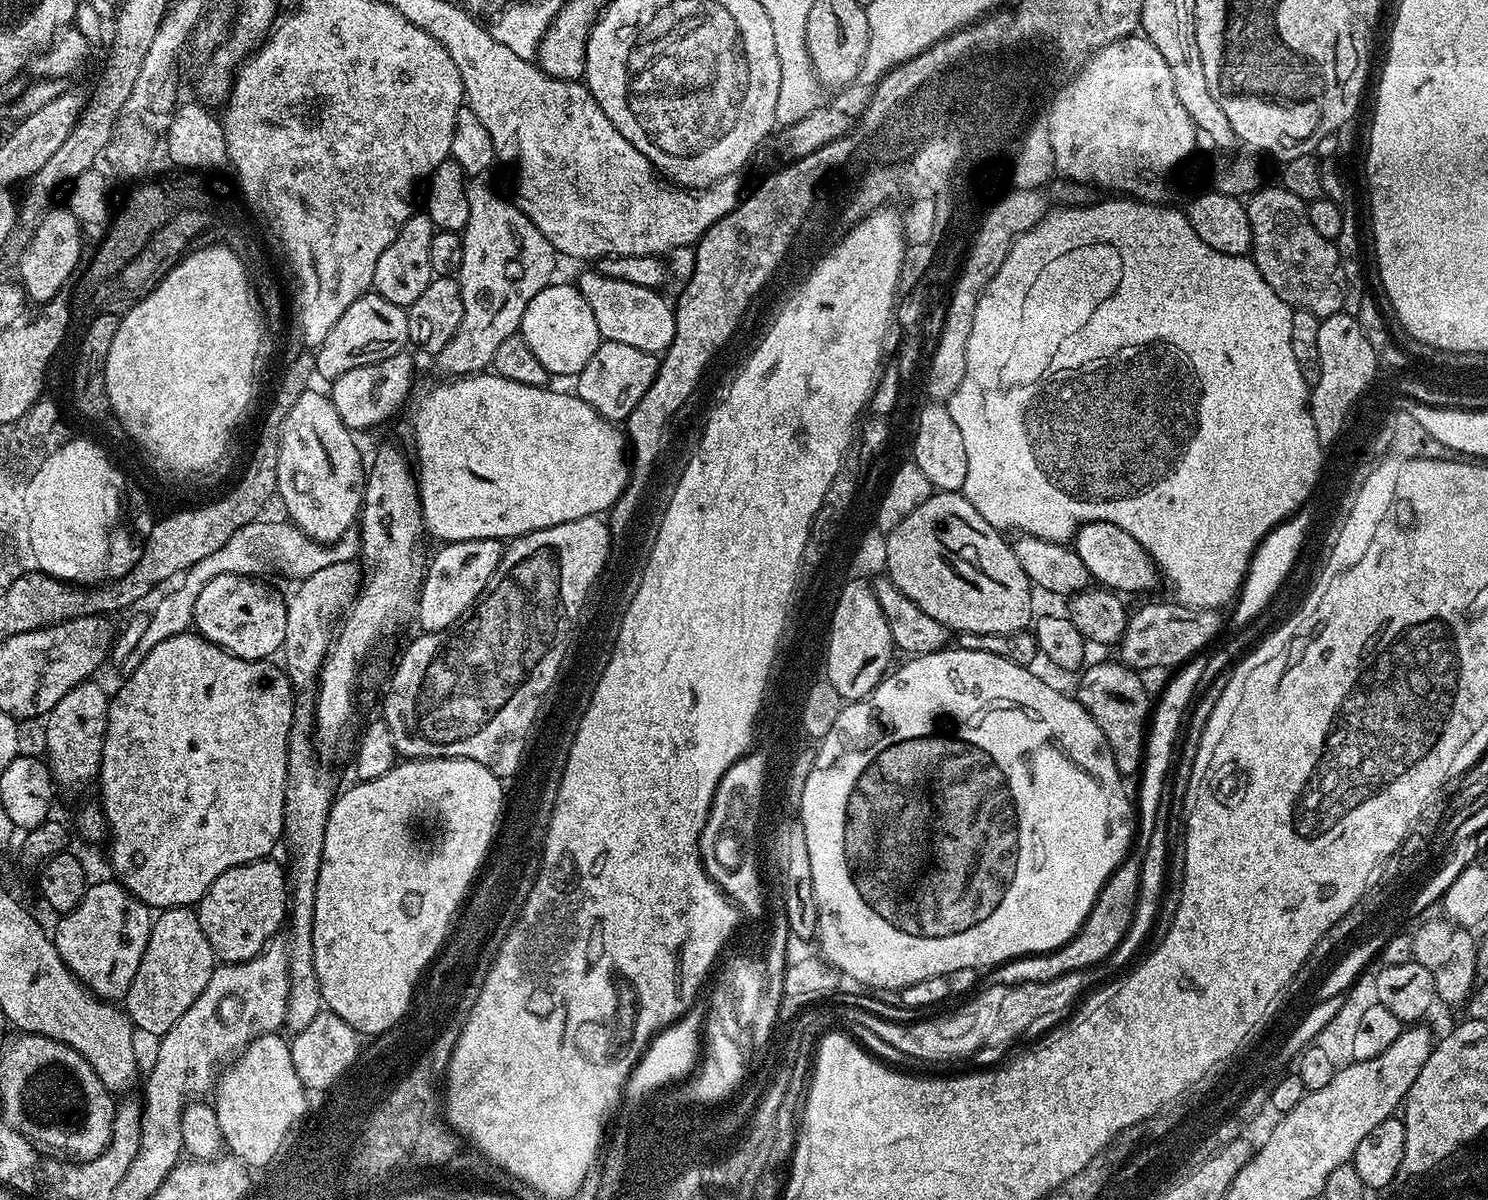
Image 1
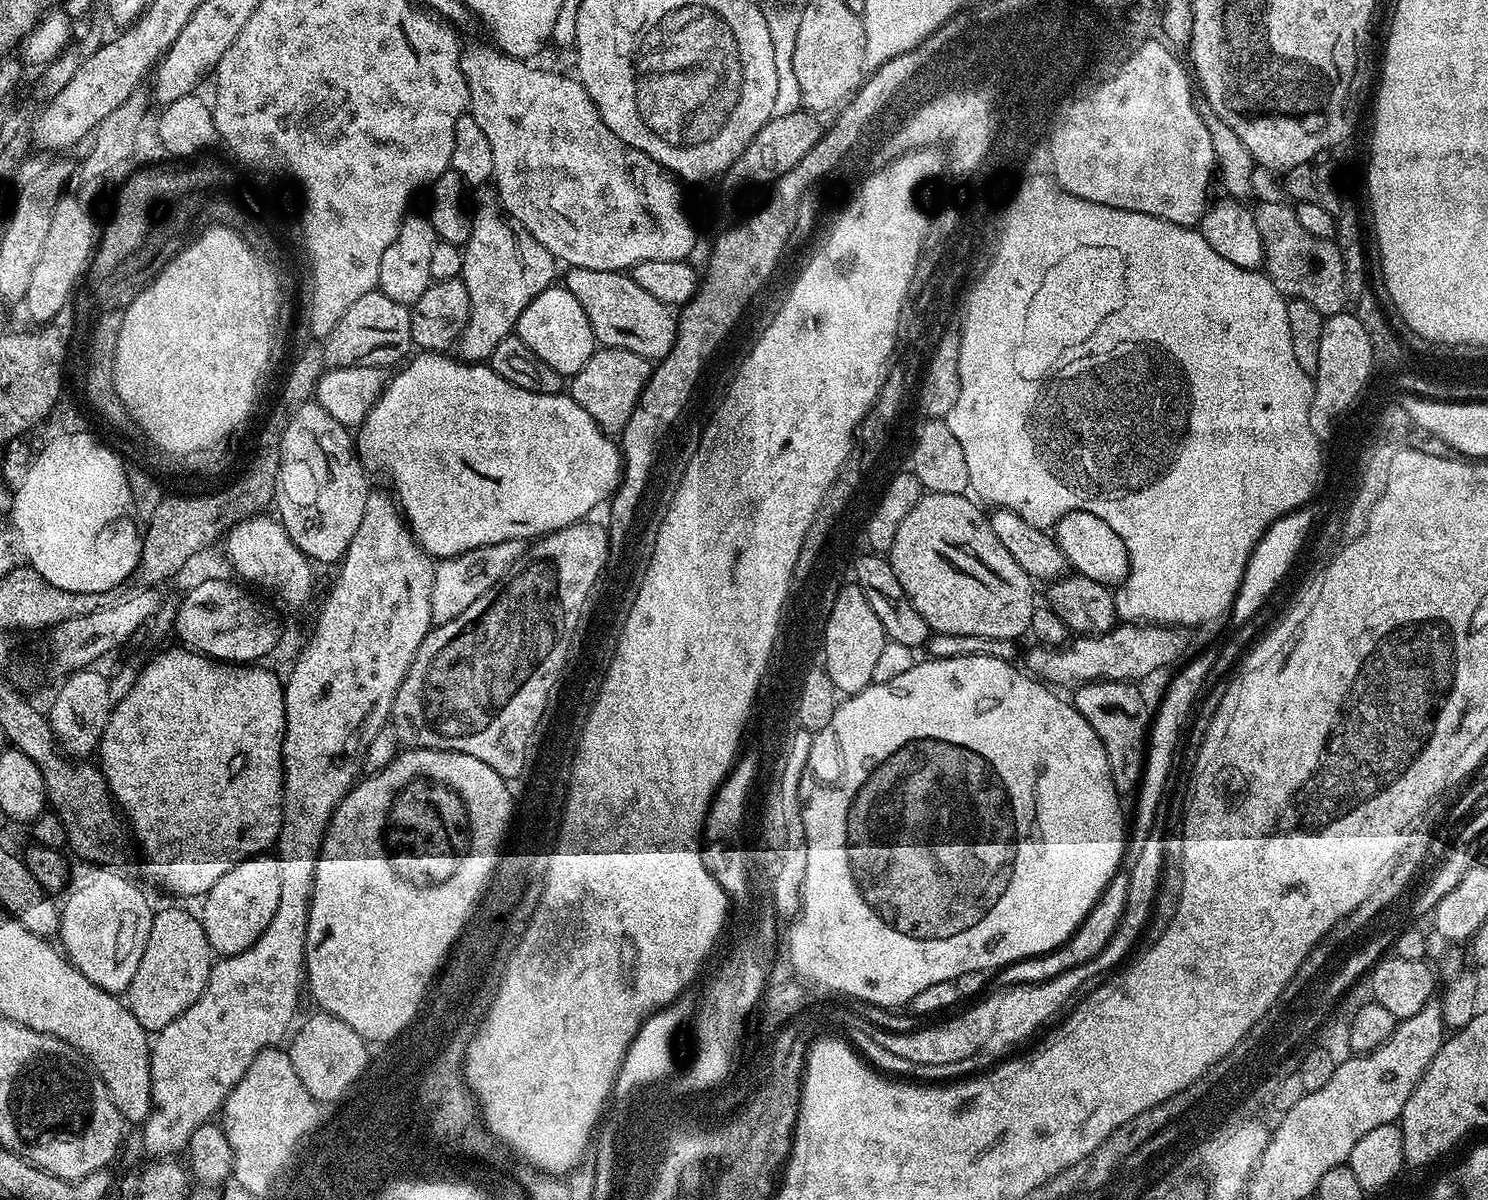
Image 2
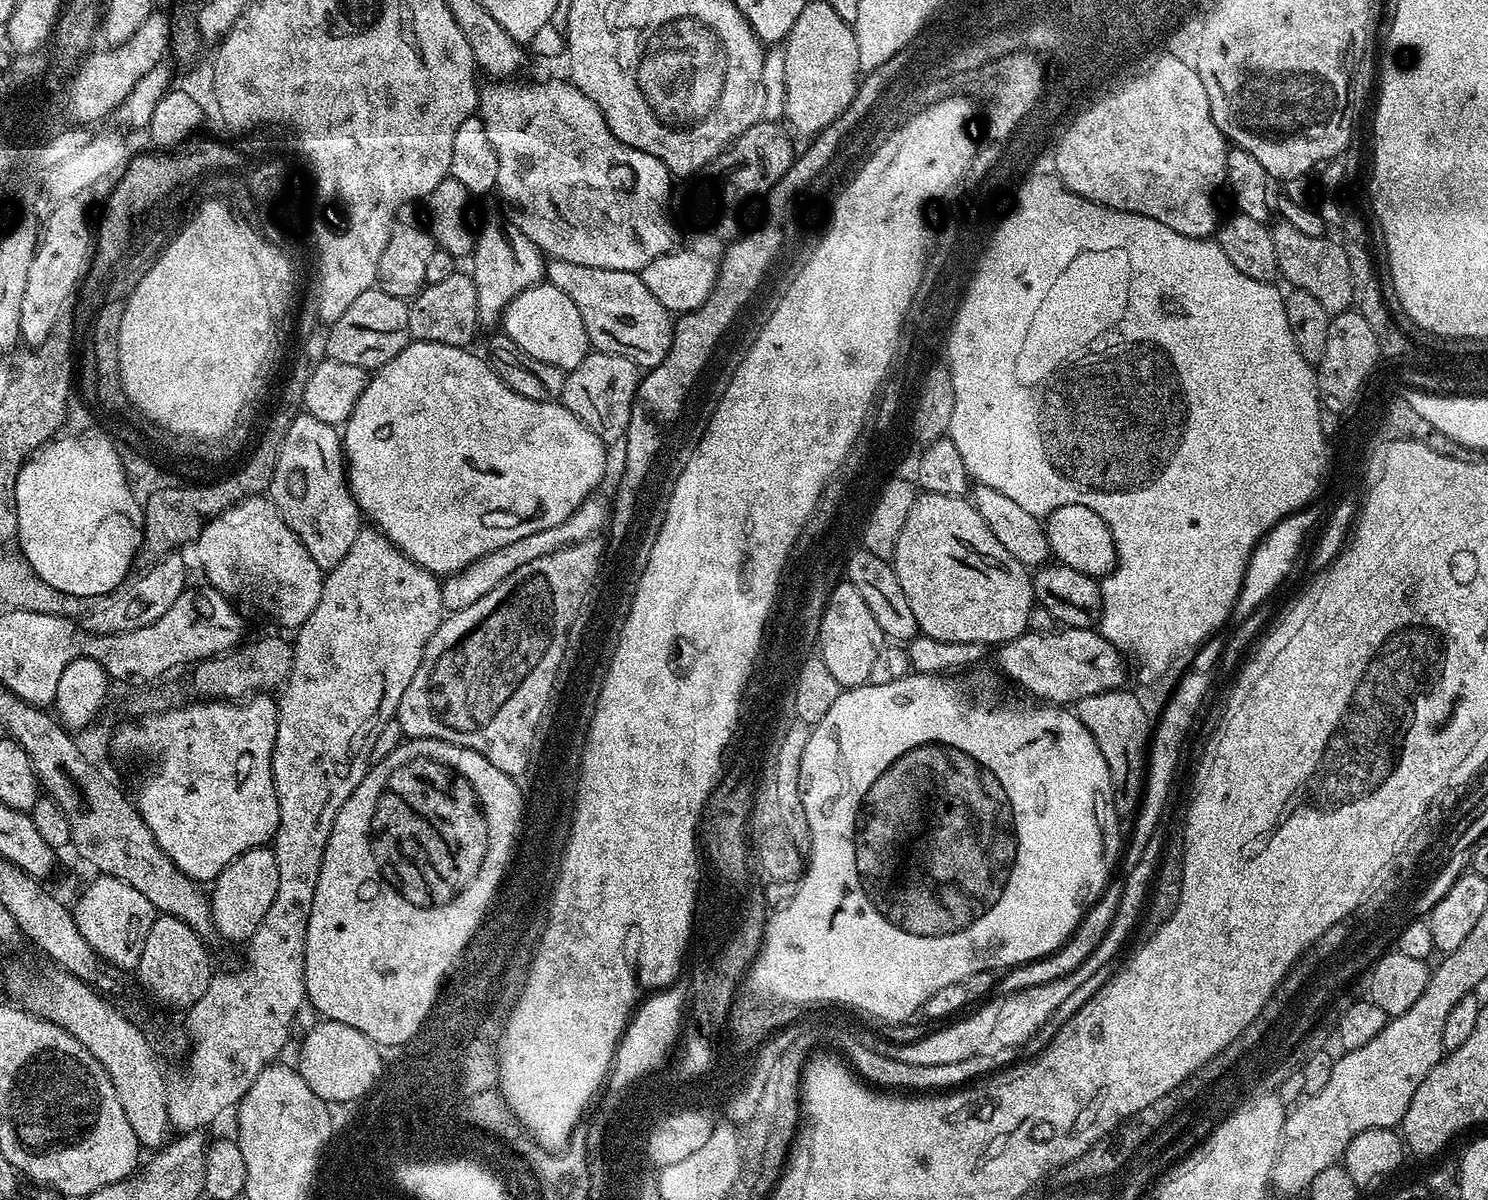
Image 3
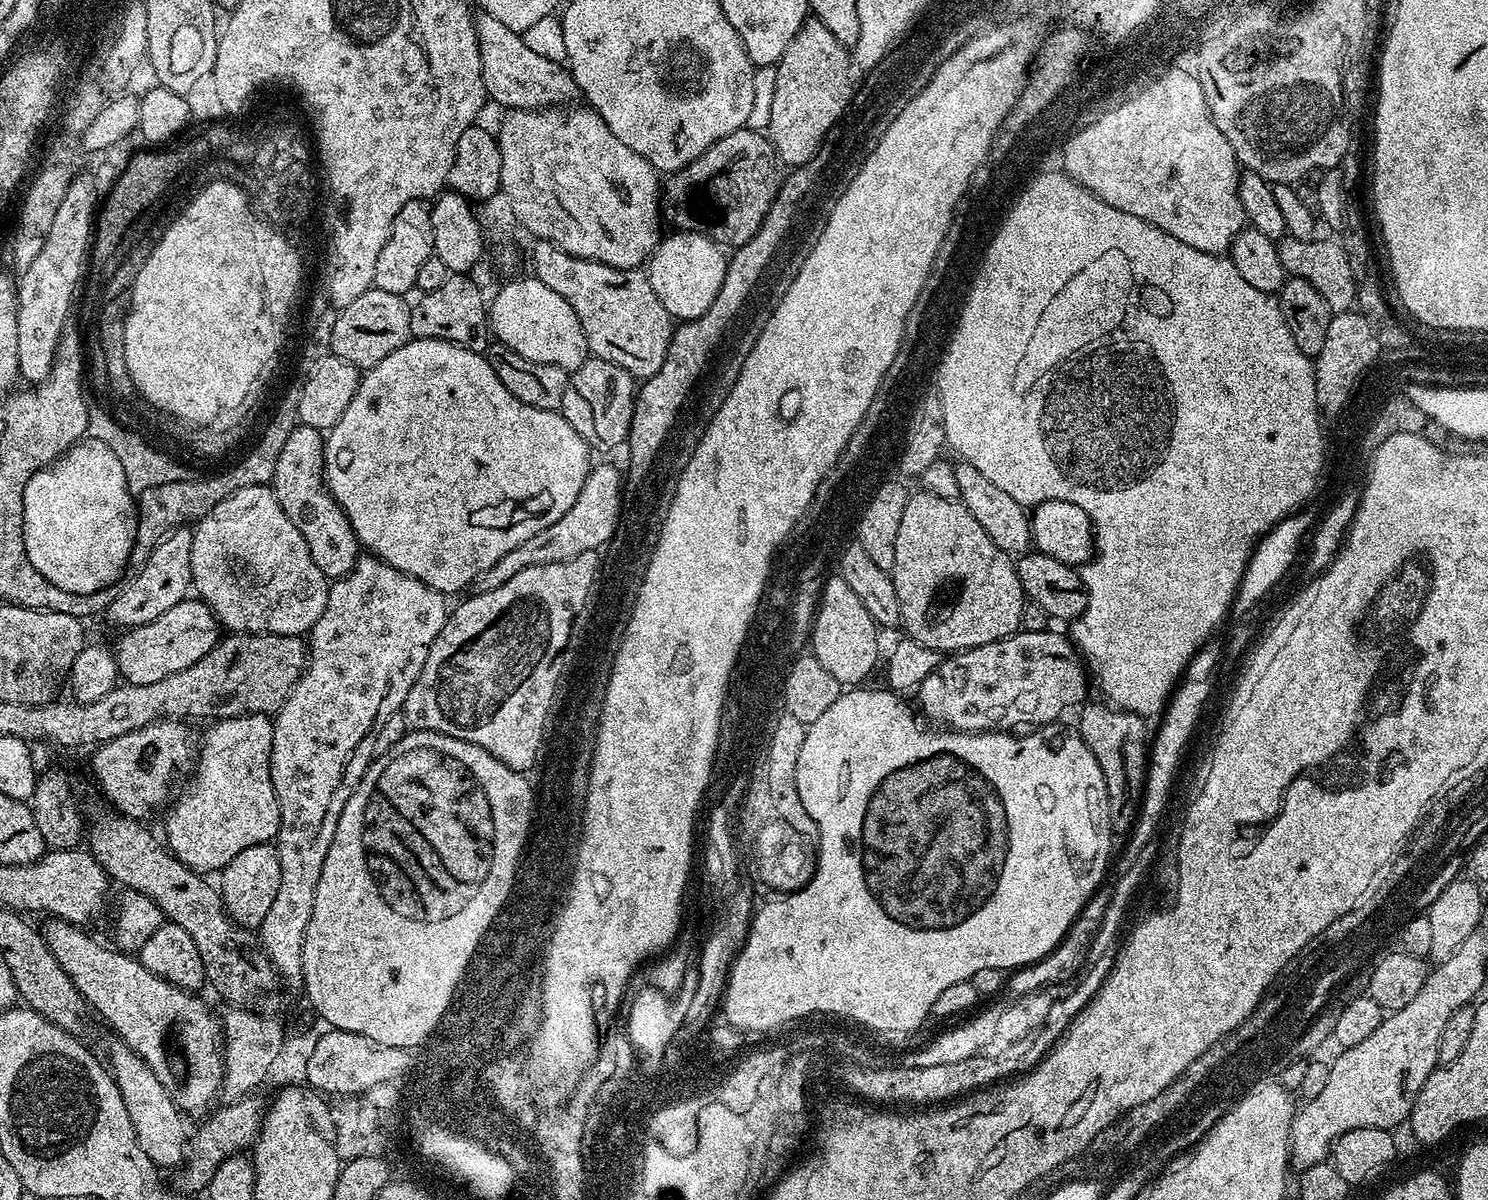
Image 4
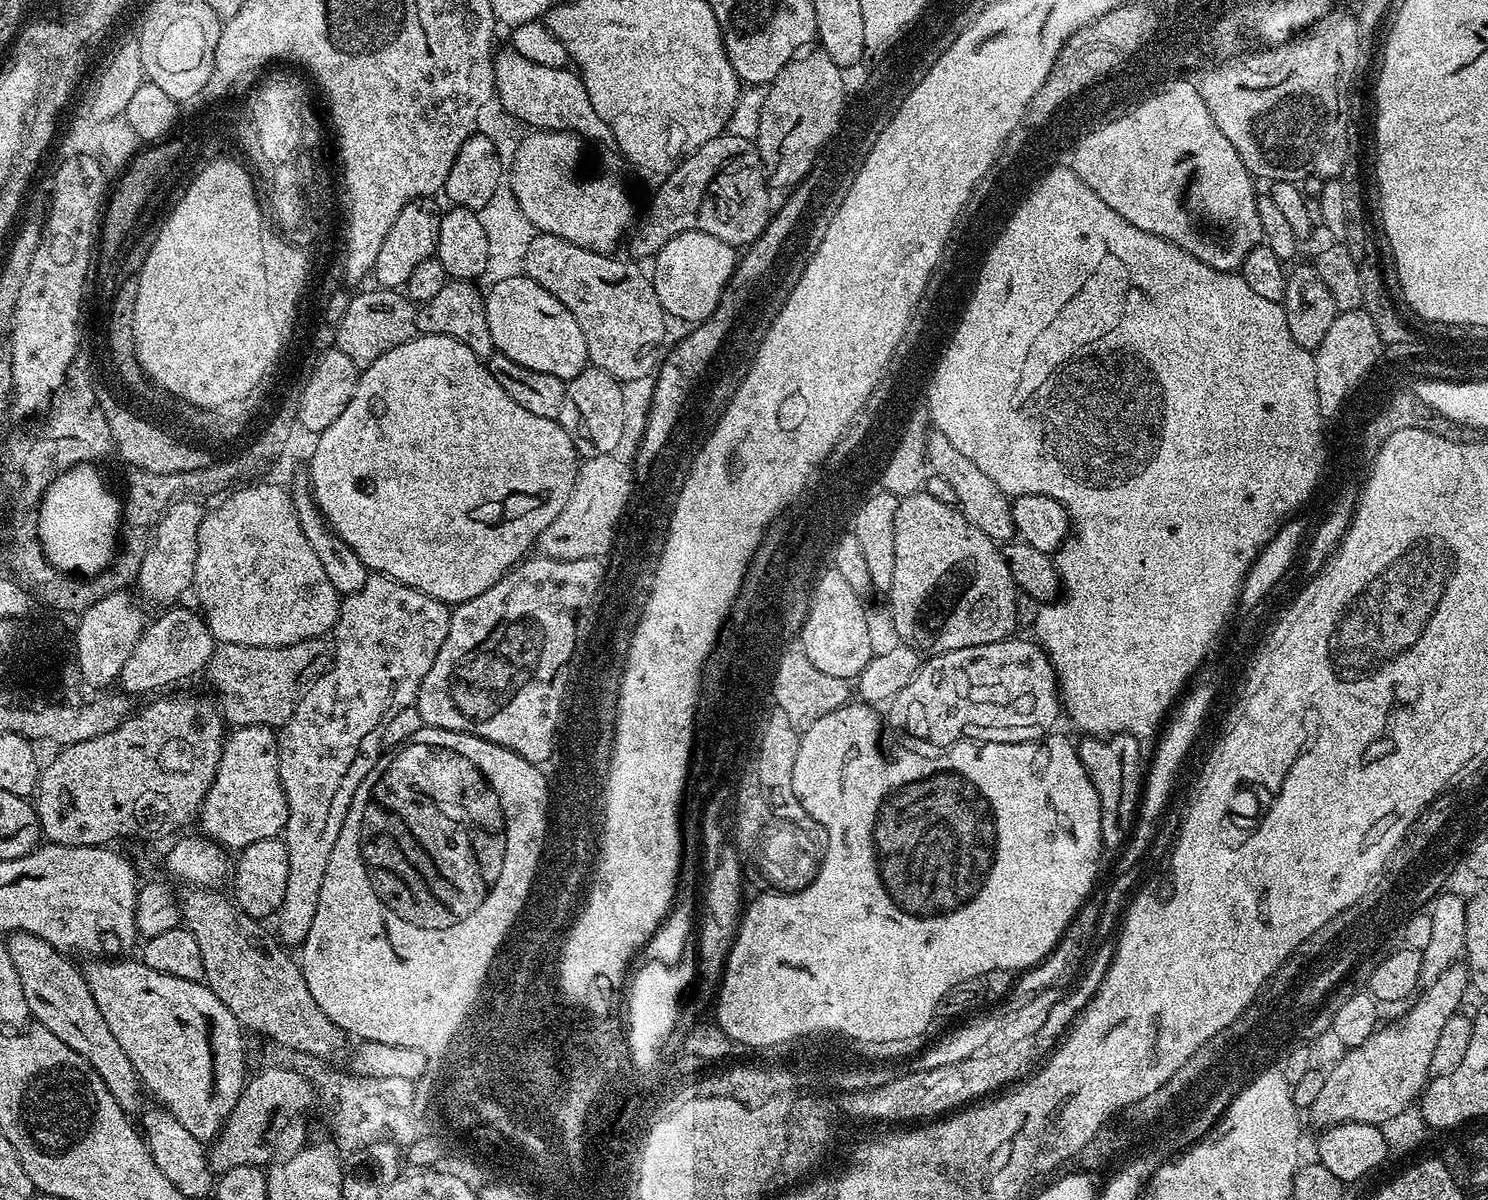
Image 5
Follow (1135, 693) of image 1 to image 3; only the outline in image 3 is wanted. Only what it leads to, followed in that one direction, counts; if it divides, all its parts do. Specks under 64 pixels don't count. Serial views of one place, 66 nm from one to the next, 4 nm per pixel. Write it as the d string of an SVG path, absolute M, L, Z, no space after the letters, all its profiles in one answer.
M1113 690L1083 696L1076 701L1076 717L1090 730L1106 766L1110 766L1110 786L1114 794L1114 810L1121 818L1131 817L1139 809L1144 795L1144 782L1148 766L1148 749L1150 747L1150 720L1144 704L1129 690Z

